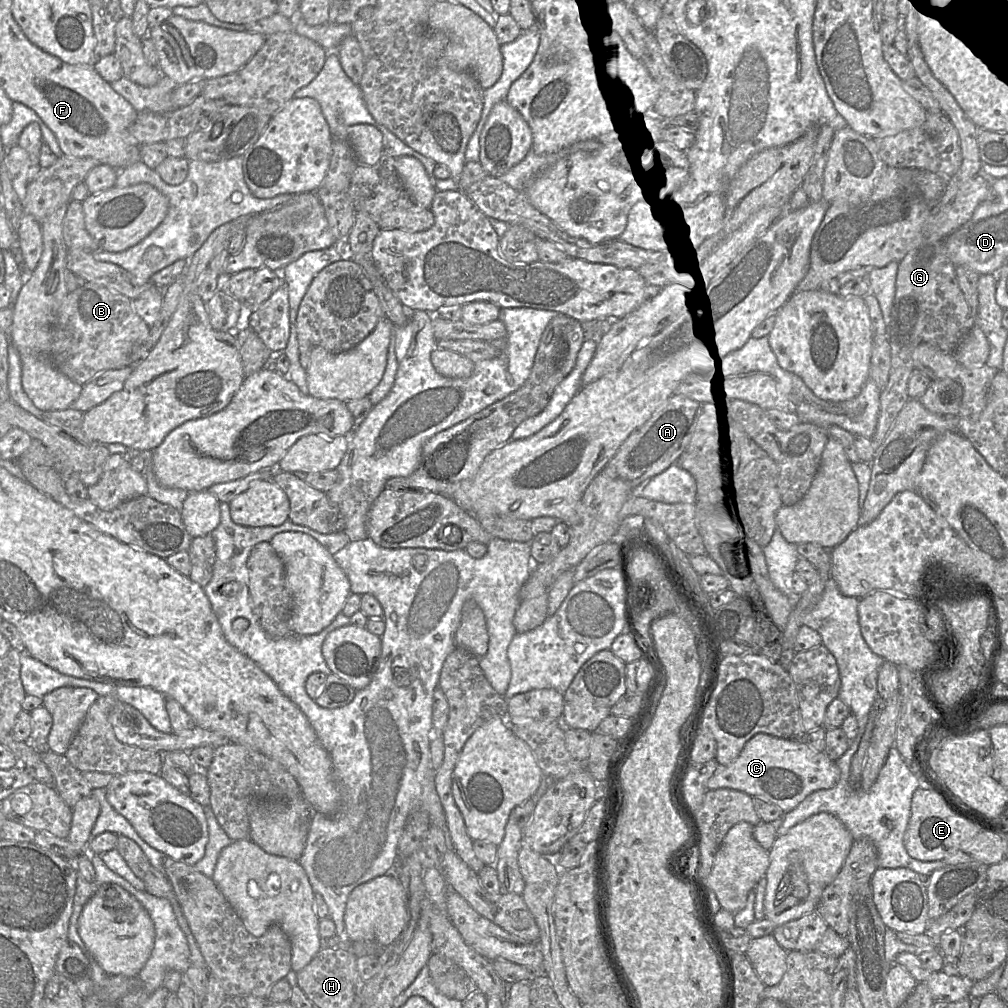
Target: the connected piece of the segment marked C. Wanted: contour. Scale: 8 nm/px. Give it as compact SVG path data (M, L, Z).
M758 733L748 740L739 756L728 766L719 766L707 782L708 790L729 788L760 797L775 804L783 812L788 813L801 803L808 795L820 790L834 787L840 778L840 770L835 761L828 758L825 752L817 752L810 748L803 739L784 739L765 733Z

